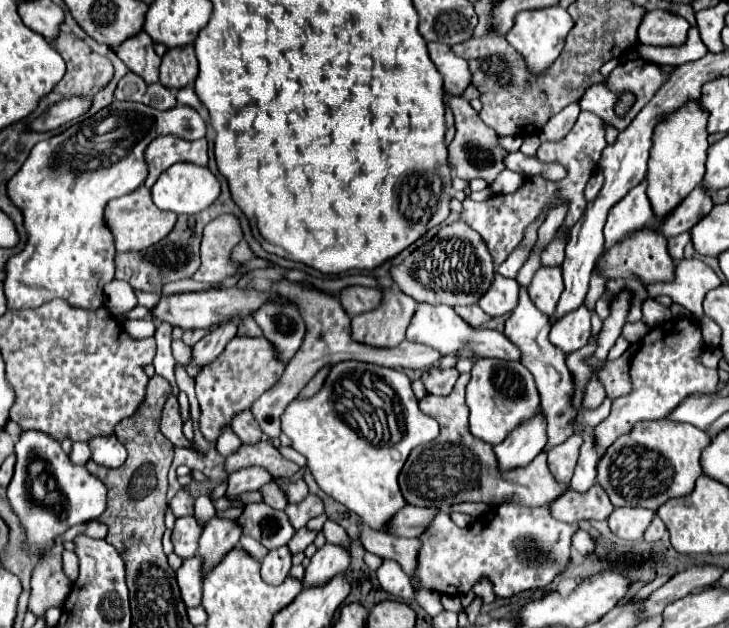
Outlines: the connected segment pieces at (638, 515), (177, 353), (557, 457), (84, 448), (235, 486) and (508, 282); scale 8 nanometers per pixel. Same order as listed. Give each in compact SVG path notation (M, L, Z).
M619 507L611 513L609 527L621 539L643 539L643 533L651 523L653 515L653 511L641 507Z
M173 339L173 357L175 361L179 361L181 365L191 361L191 347L187 347L181 339Z
M567 439L565 443L553 447L547 455L549 455L549 471L553 473L553 477L557 481L571 481L571 475L575 471L577 465L577 457L579 457L579 447L581 447L581 439Z
M73 443L73 453L71 453L71 461L75 465L85 465L91 459L91 449L87 443Z
M245 467L245 469L239 469L239 471L235 471L235 473L229 475L229 485L227 485L225 497L227 499L235 499L241 493L261 489L269 481L271 481L271 475L265 469L261 469L261 467Z
M497 273L489 291L479 299L479 307L489 317L501 317L501 315L509 315L511 309L515 309L517 301L519 301L517 281L515 279L505 279Z

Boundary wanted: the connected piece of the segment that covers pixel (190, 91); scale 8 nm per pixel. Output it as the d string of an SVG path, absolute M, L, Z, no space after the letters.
M191 85L177 91L177 101L179 101L181 105L189 105L189 107L199 109L201 113L205 113L205 111L203 111L203 105L201 105L201 101L199 101L199 97L195 95L195 89L193 89Z

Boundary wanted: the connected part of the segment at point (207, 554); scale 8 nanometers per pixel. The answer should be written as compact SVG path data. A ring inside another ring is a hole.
M213 517L199 539L199 555L207 561L205 571L215 567L221 557L231 551L241 537L241 529L235 525L235 519L223 519L223 517Z

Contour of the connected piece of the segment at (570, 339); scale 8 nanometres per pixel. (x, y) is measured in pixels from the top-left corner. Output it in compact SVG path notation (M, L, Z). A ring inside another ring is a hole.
M581 305L573 313L559 319L549 333L549 341L561 349L565 355L579 351L579 347L585 347L591 337L591 315Z

